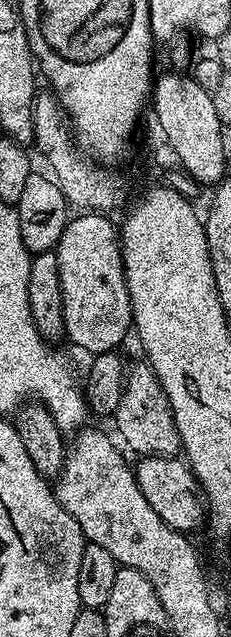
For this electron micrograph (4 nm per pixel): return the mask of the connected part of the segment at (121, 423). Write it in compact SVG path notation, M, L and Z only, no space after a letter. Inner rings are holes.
M144 362L141 363L134 368L132 366L126 376L125 391L114 411L113 421L122 439L131 450L137 452L135 454L138 456L176 456L180 452L181 438L174 423L170 403L167 401L166 394L163 393L162 386L159 385L153 368Z

